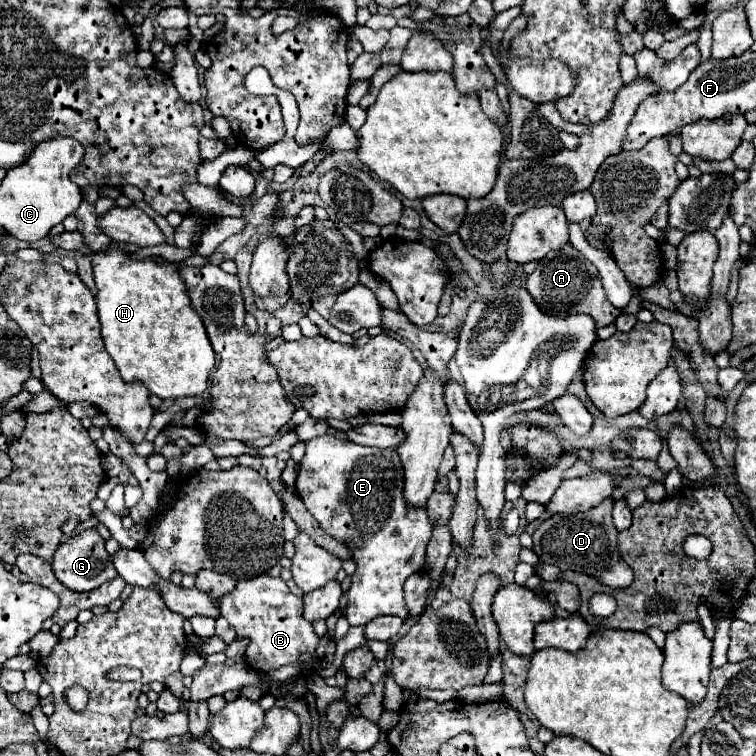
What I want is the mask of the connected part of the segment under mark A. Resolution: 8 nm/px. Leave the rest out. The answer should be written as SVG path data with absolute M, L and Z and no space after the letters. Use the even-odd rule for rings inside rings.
M565 249L565 251L551 251L539 265L537 269L527 277L527 291L531 293L533 301L545 315L555 315L555 317L569 317L577 313L587 313L595 319L597 329L607 327L615 323L619 313L636 315L641 309L641 298L635 295L627 307L620 311L615 309L609 301L607 295L601 287L601 279L597 273L597 267L589 267L587 259L581 257L575 249Z

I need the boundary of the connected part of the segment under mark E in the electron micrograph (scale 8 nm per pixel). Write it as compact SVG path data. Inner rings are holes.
M333 435L313 437L307 441L307 453L299 463L299 475L295 489L305 509L317 519L317 523L337 541L351 547L356 573L351 576L347 592L348 603L345 616L349 625L367 625L379 615L397 615L407 619L407 607L403 601L403 583L409 575L423 569L425 547L433 527L429 525L425 511L407 511L403 503L403 467L397 451L379 451L375 447L353 445Z

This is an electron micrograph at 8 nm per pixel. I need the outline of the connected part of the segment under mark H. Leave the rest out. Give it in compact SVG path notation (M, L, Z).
M107 247L99 253L95 253L93 257L93 277L95 277L95 283L97 283L97 311L99 311L99 321L101 321L101 335L103 335L103 341L105 341L105 347L107 347L107 353L111 355L111 359L115 361L121 377L127 381L127 383L135 383L139 381L141 385L145 385L149 389L149 393L157 395L159 399L163 401L175 401L179 397L197 397L197 395L203 395L203 391L207 389L207 381L209 381L209 373L215 365L215 351L211 347L211 341L207 337L207 331L205 331L205 325L201 321L201 317L191 309L191 303L189 303L189 297L187 297L187 291L185 291L185 285L183 281L179 279L179 273L173 265L157 265L153 261L129 261L123 257L123 249L119 247Z

